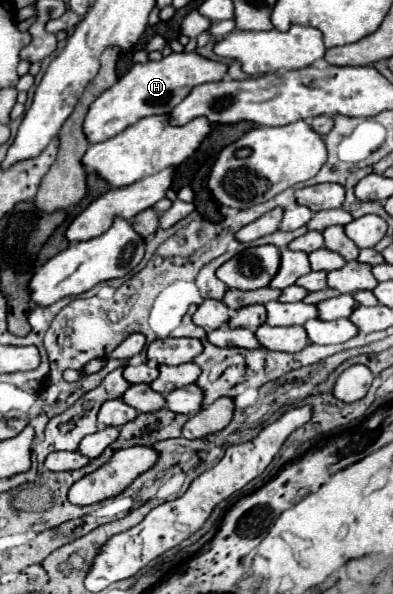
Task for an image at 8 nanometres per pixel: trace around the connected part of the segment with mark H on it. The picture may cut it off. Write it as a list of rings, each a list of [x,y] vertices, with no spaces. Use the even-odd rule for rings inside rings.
[[[172,52],[170,56],[164,56],[158,62],[150,60],[146,64],[134,64],[112,88],[108,88],[92,102],[84,120],[84,134],[90,144],[108,140],[118,132],[126,130],[128,126],[136,124],[136,120],[140,118],[172,112],[174,106],[178,106],[190,94],[192,88],[206,82],[218,82],[226,76],[226,72],[226,64],[208,60],[198,52]]]

